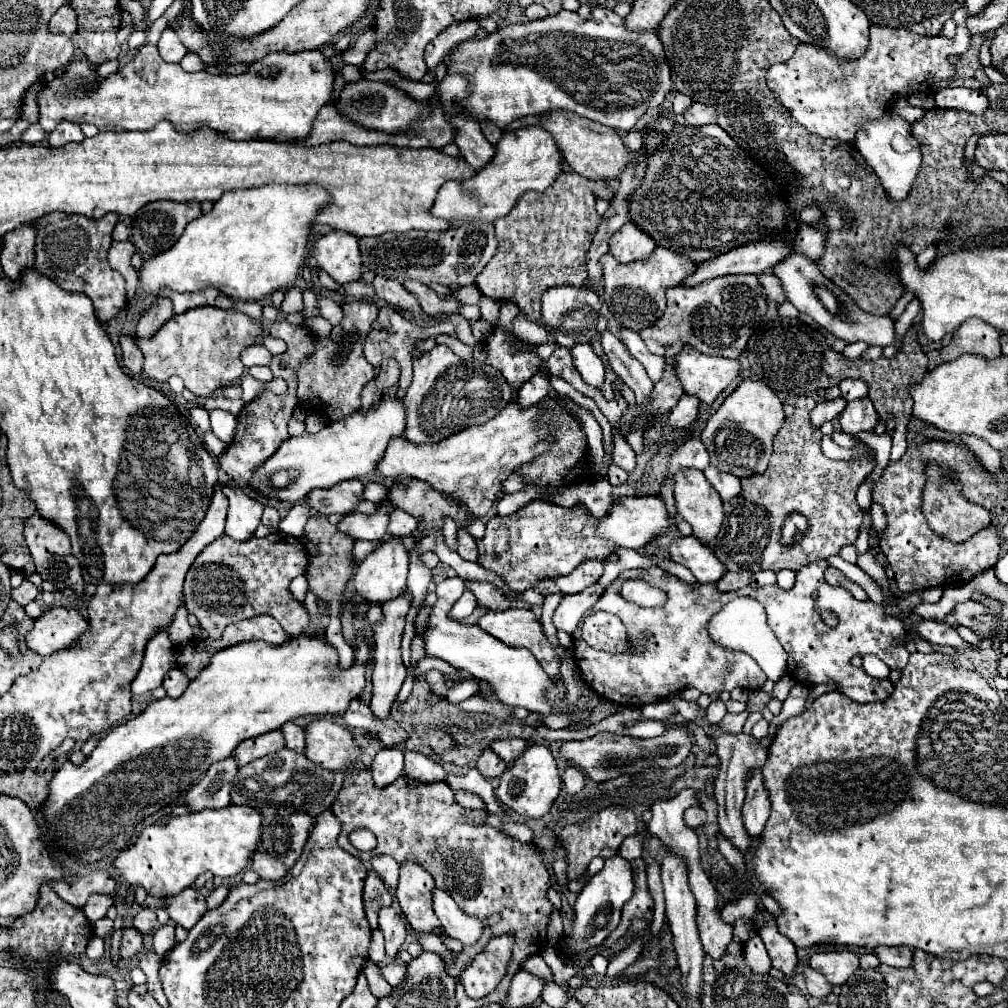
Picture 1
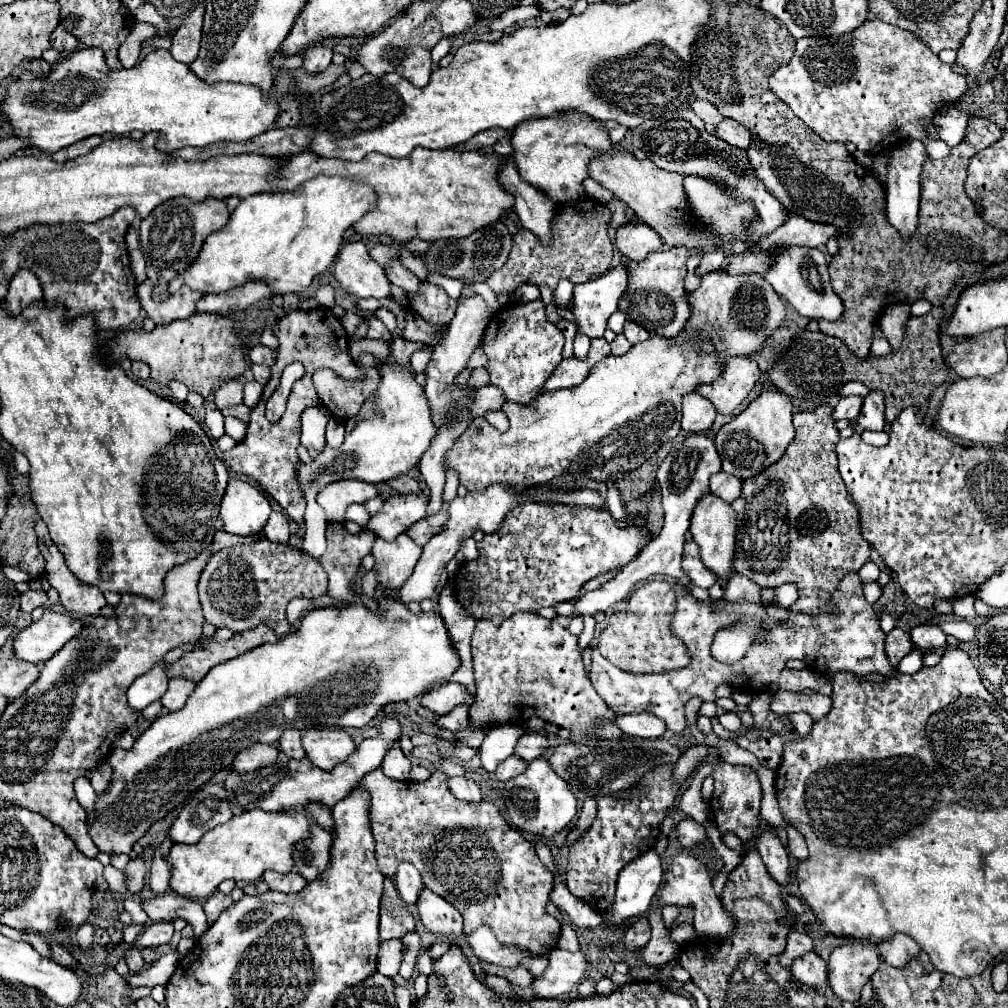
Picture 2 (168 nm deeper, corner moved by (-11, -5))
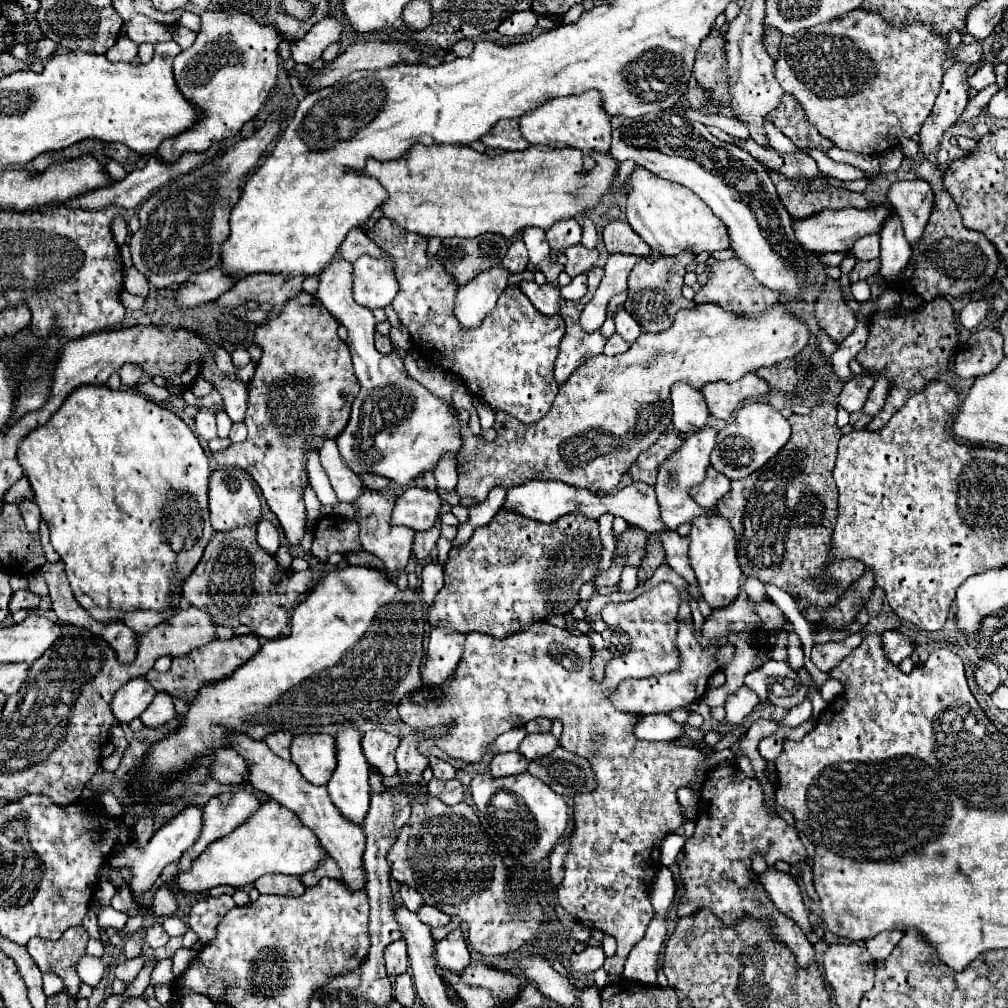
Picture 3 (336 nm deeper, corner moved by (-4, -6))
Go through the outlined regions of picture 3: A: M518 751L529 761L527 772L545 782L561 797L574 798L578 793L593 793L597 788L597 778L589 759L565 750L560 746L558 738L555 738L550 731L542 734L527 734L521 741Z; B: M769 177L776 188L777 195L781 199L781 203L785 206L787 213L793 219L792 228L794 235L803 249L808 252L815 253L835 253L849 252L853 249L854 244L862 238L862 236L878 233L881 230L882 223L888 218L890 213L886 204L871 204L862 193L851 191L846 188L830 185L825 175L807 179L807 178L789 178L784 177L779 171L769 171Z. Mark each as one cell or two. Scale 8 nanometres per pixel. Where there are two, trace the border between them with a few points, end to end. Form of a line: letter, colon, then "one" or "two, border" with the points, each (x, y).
A: two, border (559, 745), (549, 753), (529, 761)
B: two, border (872, 205), (867, 209), (844, 207), (834, 210), (825, 208), (812, 216), (793, 221)

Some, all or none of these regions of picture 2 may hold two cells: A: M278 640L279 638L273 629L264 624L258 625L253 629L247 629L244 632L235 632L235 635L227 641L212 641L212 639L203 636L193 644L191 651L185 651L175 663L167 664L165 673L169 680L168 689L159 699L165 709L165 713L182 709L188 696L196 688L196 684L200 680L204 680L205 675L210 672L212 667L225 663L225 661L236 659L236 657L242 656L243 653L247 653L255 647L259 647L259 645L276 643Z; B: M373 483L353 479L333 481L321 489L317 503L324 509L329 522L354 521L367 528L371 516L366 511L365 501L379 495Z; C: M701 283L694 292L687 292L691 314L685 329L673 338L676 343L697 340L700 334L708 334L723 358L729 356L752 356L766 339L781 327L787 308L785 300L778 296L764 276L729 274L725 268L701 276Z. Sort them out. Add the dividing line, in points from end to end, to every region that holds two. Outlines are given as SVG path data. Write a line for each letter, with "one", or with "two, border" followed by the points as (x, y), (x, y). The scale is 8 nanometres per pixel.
A: two, border (169, 680), (180, 676), (193, 680), (196, 683)
B: two, border (364, 504), (362, 502), (353, 502), (344, 513), (343, 517), (345, 520)
C: one

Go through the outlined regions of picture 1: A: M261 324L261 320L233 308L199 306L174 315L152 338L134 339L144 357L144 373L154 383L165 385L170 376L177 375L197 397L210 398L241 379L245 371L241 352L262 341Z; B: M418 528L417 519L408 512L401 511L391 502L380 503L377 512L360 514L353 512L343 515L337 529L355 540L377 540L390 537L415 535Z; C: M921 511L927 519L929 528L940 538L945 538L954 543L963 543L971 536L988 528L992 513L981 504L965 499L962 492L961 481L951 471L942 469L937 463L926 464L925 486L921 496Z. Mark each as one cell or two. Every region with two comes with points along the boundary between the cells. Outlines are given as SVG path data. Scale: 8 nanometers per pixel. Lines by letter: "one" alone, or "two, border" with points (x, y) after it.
A: one
B: two, border (395, 506), (388, 513), (387, 535)
C: one

